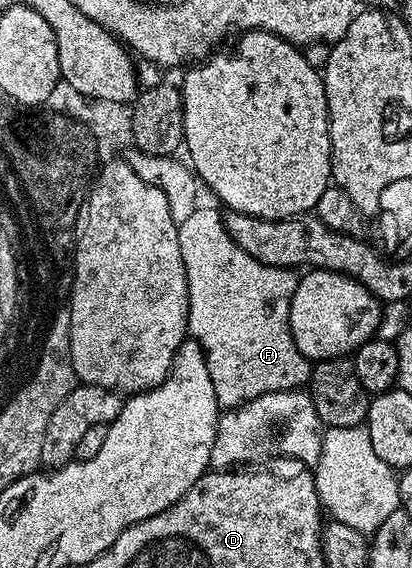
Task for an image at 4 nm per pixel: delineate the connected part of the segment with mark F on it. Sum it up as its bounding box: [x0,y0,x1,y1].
[178,205,310,411]

